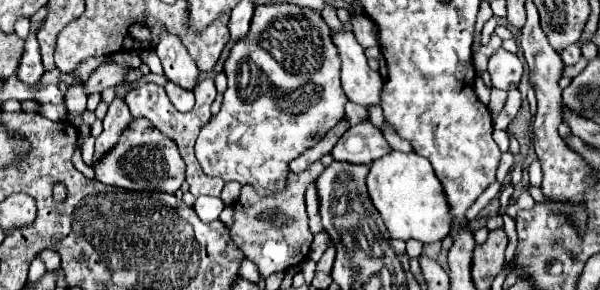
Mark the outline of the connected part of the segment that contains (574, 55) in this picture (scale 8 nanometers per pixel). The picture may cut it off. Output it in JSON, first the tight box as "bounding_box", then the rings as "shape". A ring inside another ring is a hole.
{"bounding_box":[560,44,580,64],"shape":[[[570,44],[560,52],[564,64],[576,64],[580,58],[580,44]]]}

